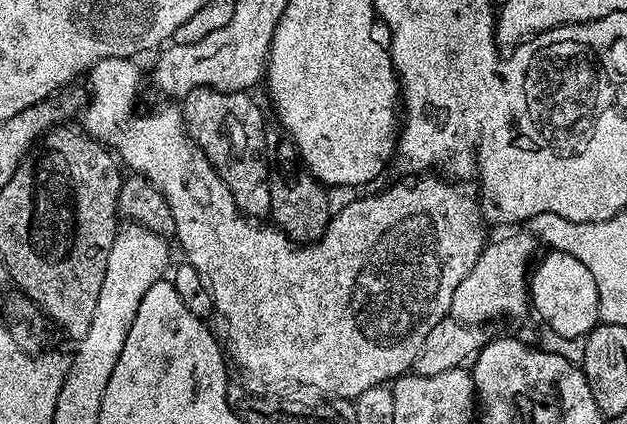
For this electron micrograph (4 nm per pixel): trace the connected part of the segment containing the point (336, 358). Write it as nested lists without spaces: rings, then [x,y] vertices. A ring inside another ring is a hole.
[[[103,59],[92,66],[87,72],[86,80],[92,86],[92,100],[87,100],[83,108],[84,115],[83,130],[91,135],[93,139],[104,144],[109,149],[114,149],[119,162],[129,172],[137,176],[149,179],[154,186],[162,193],[166,205],[170,209],[172,218],[171,230],[176,231],[176,239],[180,242],[180,247],[184,250],[183,258],[198,273],[202,273],[202,281],[210,289],[214,297],[214,305],[218,315],[228,322],[228,339],[232,342],[232,355],[249,371],[252,375],[257,375],[260,379],[269,379],[272,383],[297,383],[300,387],[313,387],[316,391],[325,391],[328,397],[344,398],[355,401],[359,395],[366,393],[379,383],[387,384],[395,381],[401,375],[413,370],[418,353],[422,353],[422,345],[426,345],[426,337],[438,325],[438,321],[449,318],[454,301],[454,291],[458,285],[462,285],[462,279],[470,269],[474,269],[474,263],[483,253],[486,246],[484,239],[485,220],[482,218],[480,210],[480,200],[475,194],[467,191],[467,186],[456,181],[449,181],[444,177],[437,177],[428,173],[417,178],[416,183],[411,187],[408,183],[396,183],[393,187],[388,187],[385,191],[380,191],[377,195],[368,195],[363,198],[358,197],[346,209],[335,212],[332,220],[328,223],[326,233],[316,243],[305,243],[294,245],[292,240],[286,238],[283,231],[275,225],[259,227],[259,222],[253,221],[249,216],[240,214],[236,209],[236,202],[226,189],[222,177],[210,165],[207,157],[202,154],[194,140],[188,135],[188,130],[184,124],[184,117],[179,106],[160,107],[157,111],[148,111],[145,115],[134,115],[136,109],[136,90],[140,87],[140,71],[135,67],[132,59]]]

